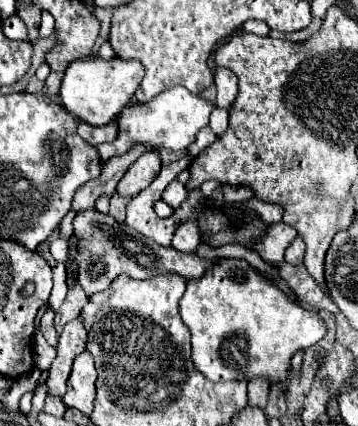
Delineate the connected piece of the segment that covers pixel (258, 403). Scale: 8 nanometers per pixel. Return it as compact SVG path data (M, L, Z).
M252 379L252 383L248 383L248 405L254 407L266 407L268 403L268 391L270 391L270 383L264 379Z

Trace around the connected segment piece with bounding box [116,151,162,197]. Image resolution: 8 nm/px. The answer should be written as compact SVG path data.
M150 151L144 153L138 161L134 161L130 165L130 169L126 171L126 175L120 179L116 193L122 197L134 197L138 195L146 185L152 183L152 179L158 175L160 171L160 155Z

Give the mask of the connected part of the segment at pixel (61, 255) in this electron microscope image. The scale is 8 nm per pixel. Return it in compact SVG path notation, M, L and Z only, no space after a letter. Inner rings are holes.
M58 238L50 244L50 252L57 262L66 263L68 260L68 240Z

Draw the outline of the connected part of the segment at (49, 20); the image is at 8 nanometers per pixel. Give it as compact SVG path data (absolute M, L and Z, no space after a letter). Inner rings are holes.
M42 11L40 26L38 30L38 38L34 39L34 41L30 41L31 44L34 44L38 39L50 36L54 31L54 17L52 17L48 11Z

